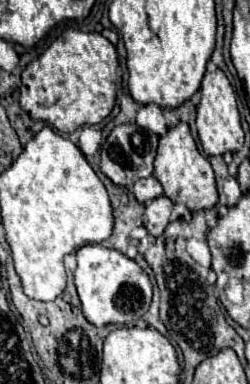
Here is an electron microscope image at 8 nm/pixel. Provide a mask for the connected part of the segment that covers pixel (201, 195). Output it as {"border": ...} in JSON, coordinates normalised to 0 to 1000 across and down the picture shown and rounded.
{"border":[[[712,318],[640,359],[640,380],[624,391],[624,417],[616,417],[616,458],[648,474],[656,505],[688,526],[744,531],[760,552],[848,542],[872,526],[856,443],[840,422],[792,396],[792,380],[744,318]]]}

